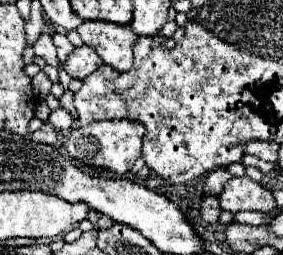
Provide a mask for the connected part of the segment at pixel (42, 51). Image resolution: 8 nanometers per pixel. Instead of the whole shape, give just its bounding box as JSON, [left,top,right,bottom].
[34,34,62,68]

